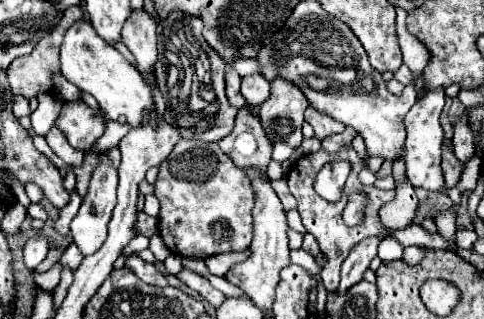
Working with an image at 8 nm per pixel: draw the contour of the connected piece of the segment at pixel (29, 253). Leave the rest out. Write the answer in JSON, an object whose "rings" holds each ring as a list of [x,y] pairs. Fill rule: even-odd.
{"rings":[[[34,235],[26,241],[24,245],[24,263],[30,271],[34,271],[46,257],[48,253],[48,243],[46,243],[46,237],[44,235]]]}

